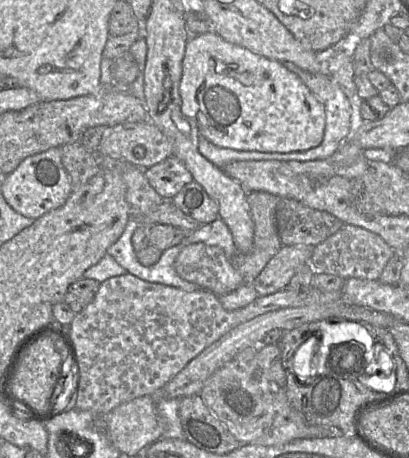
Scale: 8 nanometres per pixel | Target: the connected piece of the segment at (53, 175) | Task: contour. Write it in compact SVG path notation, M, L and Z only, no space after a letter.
M62 147L29 156L11 174L2 177L2 194L6 202L16 212L33 220L63 206L71 193L71 181L62 163Z

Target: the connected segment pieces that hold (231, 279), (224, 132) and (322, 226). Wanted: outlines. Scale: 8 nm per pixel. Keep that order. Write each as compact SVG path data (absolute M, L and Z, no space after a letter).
M202 242L188 244L180 251L174 267L182 279L217 296L230 293L243 285L242 275L218 246Z
M215 31L192 35L188 40L182 61L182 77L179 92L182 100L182 113L186 117L195 119L200 135L218 147L243 151L289 153L309 150L318 146L323 140L325 129L324 106L315 98L303 81L296 74L288 70L282 62L270 60L244 47L232 44L224 40Z
M280 198L276 207L276 226L282 246L316 246L343 225L334 215L295 199Z

